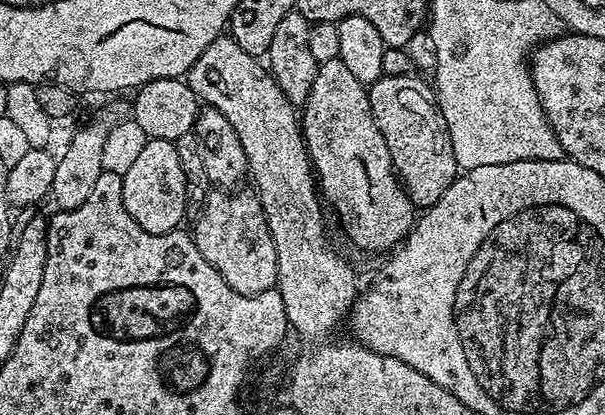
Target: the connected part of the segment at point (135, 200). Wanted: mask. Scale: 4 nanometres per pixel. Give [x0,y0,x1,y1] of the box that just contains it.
[122,138,190,234]

